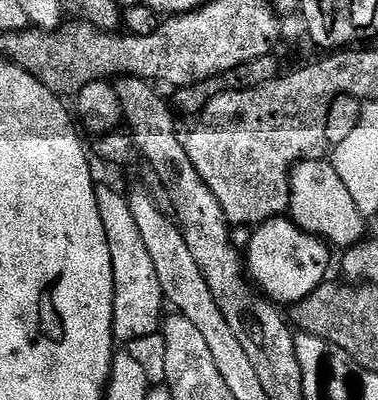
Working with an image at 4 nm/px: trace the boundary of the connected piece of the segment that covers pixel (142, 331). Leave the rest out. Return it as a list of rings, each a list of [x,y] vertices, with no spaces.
[[[96,185],[97,208],[101,212],[101,224],[105,224],[105,240],[109,240],[109,256],[113,260],[113,328],[111,333],[116,343],[128,344],[143,336],[160,333],[165,317],[165,299],[161,292],[161,282],[157,280],[153,260],[141,240],[141,232],[129,212],[128,195],[118,194],[111,186]]]

